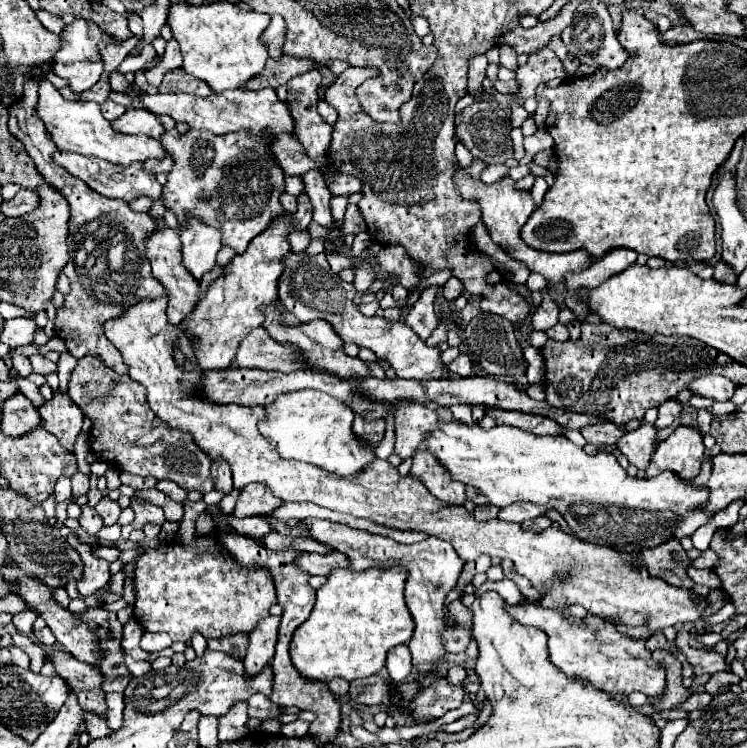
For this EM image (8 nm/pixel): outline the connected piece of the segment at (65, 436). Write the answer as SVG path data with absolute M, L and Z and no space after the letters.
M56 390L54 396L50 400L46 400L38 412L42 416L44 428L50 434L54 434L62 442L64 448L68 448L72 452L72 446L74 446L76 436L80 434L80 428L84 422L84 414L72 402L72 398L66 392Z

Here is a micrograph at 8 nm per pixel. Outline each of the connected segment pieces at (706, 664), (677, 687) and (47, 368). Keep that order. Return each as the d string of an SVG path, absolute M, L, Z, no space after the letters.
M680 630L678 648L686 654L686 658L692 664L696 676L700 676L700 674L714 674L714 672L720 672L720 670L728 670L730 668L726 656L722 656L718 652L704 652L704 650L692 648L688 644L688 632L684 632L684 630Z
M656 650L654 658L660 660L666 668L666 692L664 692L664 698L654 698L654 704L660 710L670 710L678 702L684 702L692 694L692 690L682 686L682 664L672 652Z
M42 355L31 356L29 359L32 365L32 370L35 373L43 374L46 376L51 373L56 373L57 371L57 363L46 359Z

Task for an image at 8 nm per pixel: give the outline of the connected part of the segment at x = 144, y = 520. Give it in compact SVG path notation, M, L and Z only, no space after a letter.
M132 500L132 508L136 512L136 518L130 526L124 526L122 528L122 538L128 538L132 530L140 530L144 528L146 524L158 524L162 526L164 524L164 510L160 506L154 506L154 504L148 504L148 502L134 502Z

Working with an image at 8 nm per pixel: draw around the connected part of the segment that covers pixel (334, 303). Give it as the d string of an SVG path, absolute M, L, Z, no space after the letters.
M292 254L288 258L288 266L280 276L280 300L300 322L312 320L326 320L336 334L344 342L354 342L356 346L366 346L376 352L378 358L388 360L388 364L396 370L400 378L414 378L414 380L430 380L430 378L444 378L446 368L440 362L440 350L430 348L420 340L420 336L404 326L402 322L386 322L380 316L364 316L354 306L356 288L344 282L338 274L334 274L326 262L324 254L306 256L306 254Z

